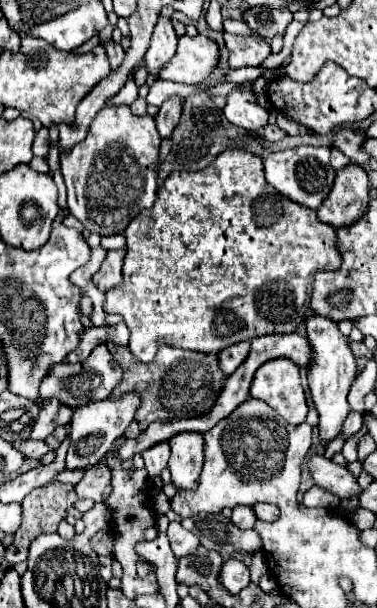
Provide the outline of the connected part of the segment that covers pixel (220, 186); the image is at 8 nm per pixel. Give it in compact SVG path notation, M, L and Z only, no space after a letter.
M224 150L206 170L170 174L158 188L156 202L150 210L140 212L124 230L128 250L124 258L124 280L110 294L106 294L104 310L108 314L120 314L130 328L130 352L140 362L150 362L156 356L158 346L178 346L198 352L220 352L242 340L252 340L246 362L226 378L226 390L218 398L218 406L202 418L152 422L150 430L144 430L134 440L124 440L116 448L122 462L132 460L134 454L172 438L180 432L208 432L220 420L224 420L238 404L248 400L248 388L254 372L268 360L288 358L300 368L308 368L312 362L312 348L306 336L296 334L296 326L304 322L304 312L310 308L308 282L312 286L314 274L320 270L338 270L342 256L336 248L336 230L318 222L314 210L306 210L296 202L280 196L266 180L262 158L246 150Z

